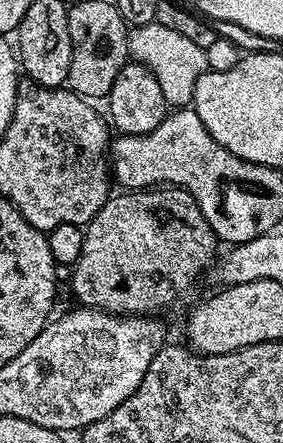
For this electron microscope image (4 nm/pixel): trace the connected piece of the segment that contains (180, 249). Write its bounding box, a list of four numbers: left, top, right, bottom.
[70,186,217,316]

